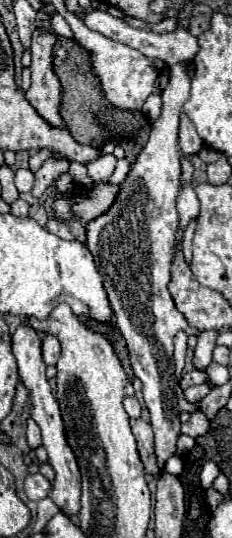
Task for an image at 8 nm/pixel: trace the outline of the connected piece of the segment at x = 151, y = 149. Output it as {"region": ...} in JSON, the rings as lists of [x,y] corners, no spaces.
{"region":[[[180,62],[170,68],[170,84],[162,90],[162,112],[158,120],[152,122],[150,138],[142,152],[138,154],[136,162],[132,164],[126,180],[120,184],[120,192],[116,194],[116,200],[108,212],[94,218],[86,224],[86,246],[90,248],[94,262],[98,266],[98,272],[104,280],[104,288],[108,292],[116,326],[122,332],[128,352],[130,352],[130,364],[136,374],[136,378],[142,380],[142,392],[144,402],[150,412],[150,424],[154,428],[154,444],[156,444],[156,456],[158,466],[162,468],[164,462],[174,456],[176,452],[176,440],[180,434],[180,412],[194,412],[198,410],[198,404],[188,404],[182,396],[182,388],[176,382],[174,376],[174,336],[178,330],[184,330],[188,334],[198,334],[184,316],[178,312],[170,292],[170,266],[174,260],[174,234],[178,228],[178,212],[176,212],[176,196],[180,190],[180,152],[178,152],[178,122],[182,114],[182,106],[190,96],[190,68],[192,62]]]}

